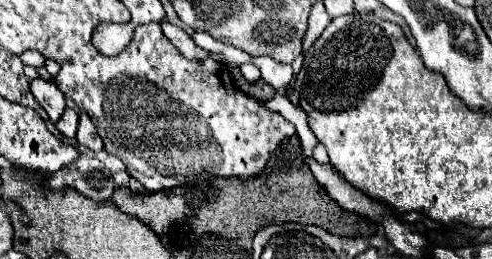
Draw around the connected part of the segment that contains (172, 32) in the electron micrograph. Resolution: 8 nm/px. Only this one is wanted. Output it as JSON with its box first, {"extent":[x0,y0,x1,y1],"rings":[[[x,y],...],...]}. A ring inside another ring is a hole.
{"extent":[160,22,209,60],"rings":[[[162,22],[160,28],[162,28],[162,34],[180,50],[182,56],[186,56],[189,60],[204,60],[209,57],[209,53],[200,48],[200,46],[192,40],[192,36],[186,34],[182,28],[172,26],[170,22]]]}

